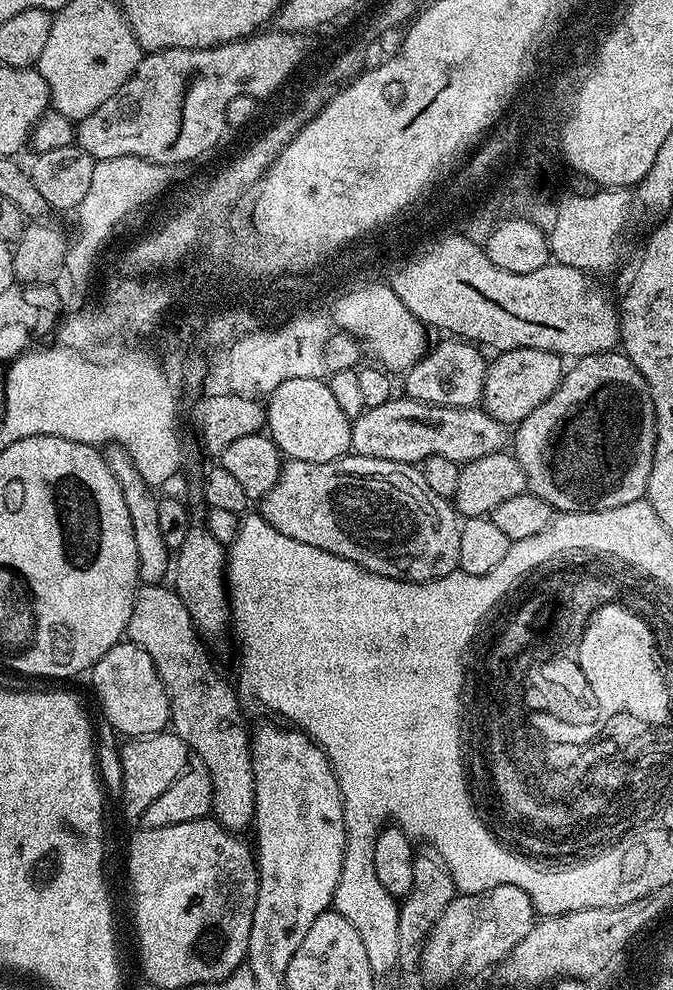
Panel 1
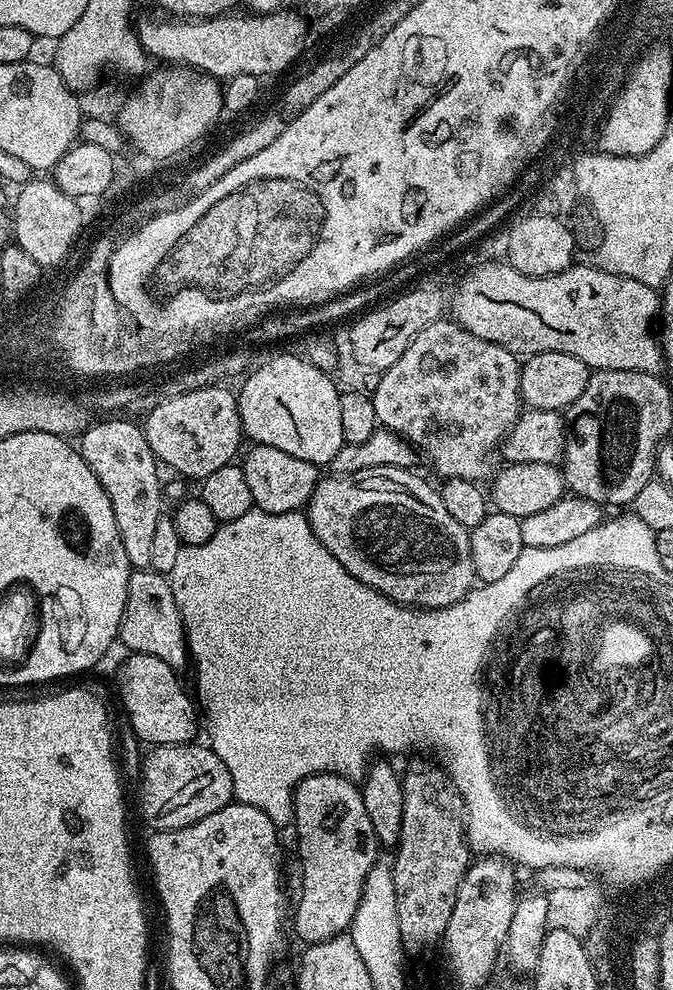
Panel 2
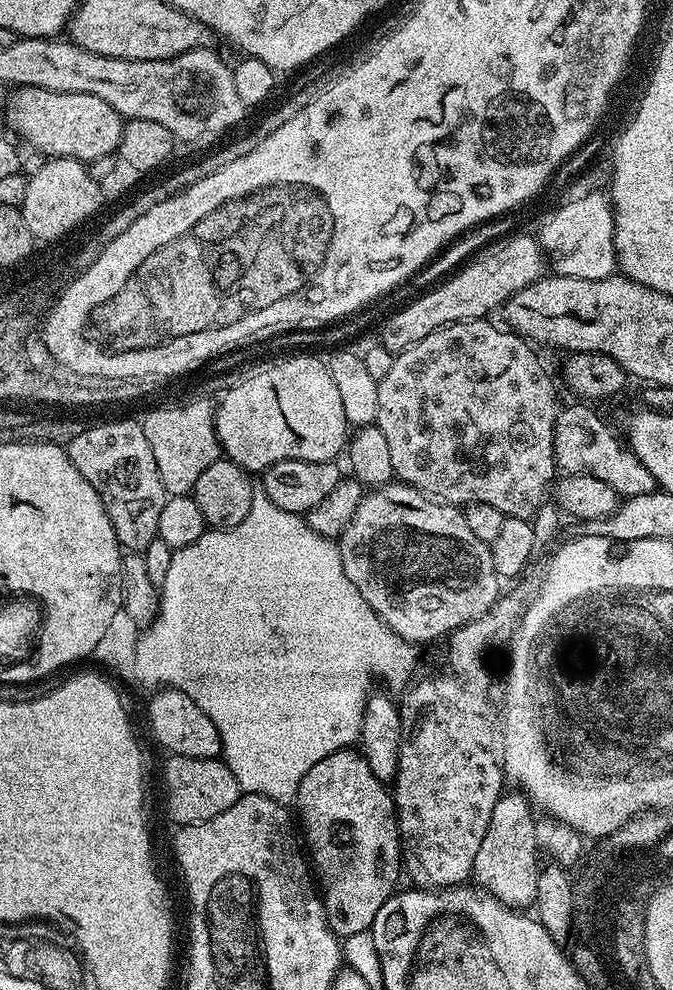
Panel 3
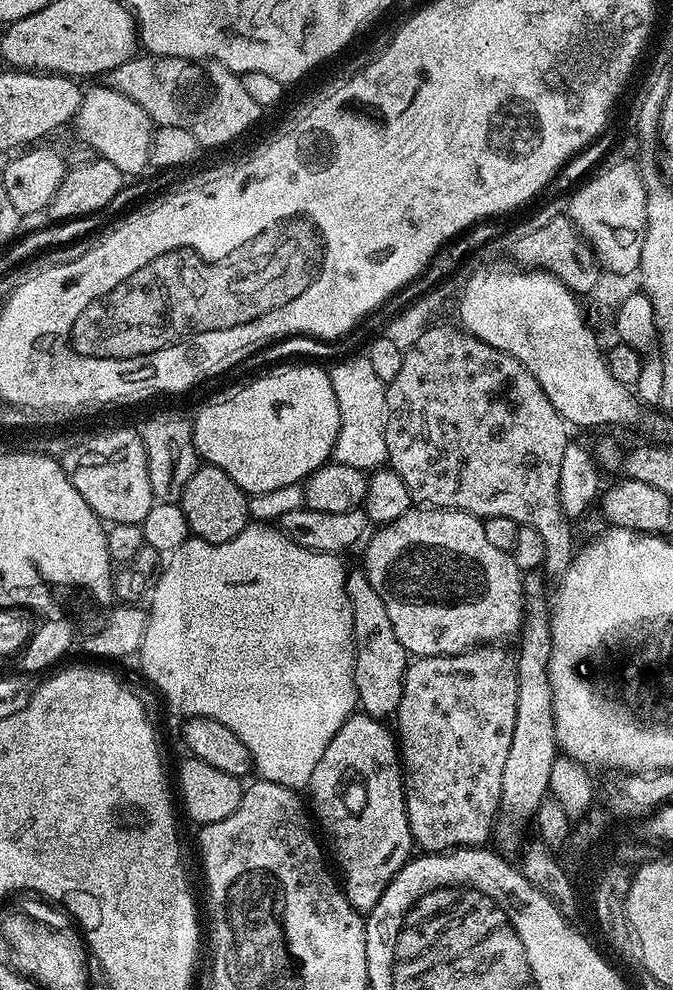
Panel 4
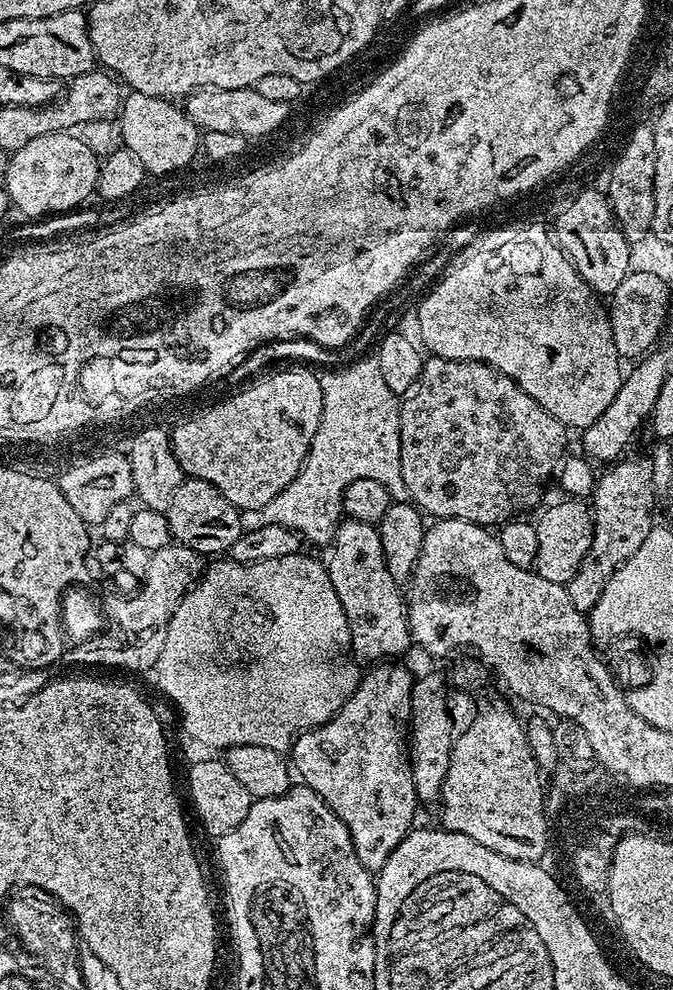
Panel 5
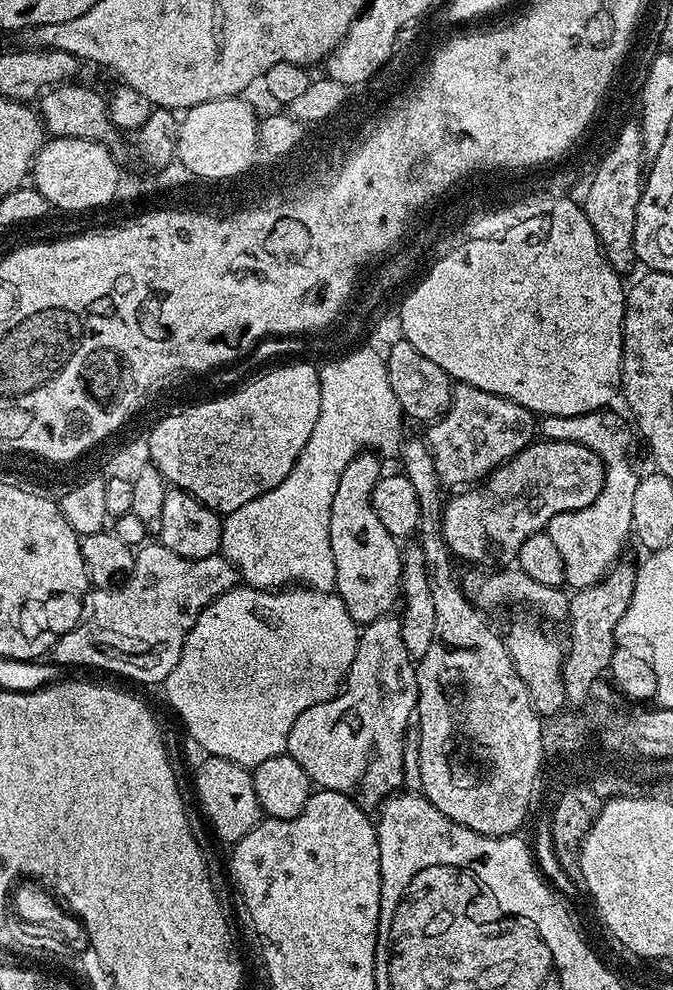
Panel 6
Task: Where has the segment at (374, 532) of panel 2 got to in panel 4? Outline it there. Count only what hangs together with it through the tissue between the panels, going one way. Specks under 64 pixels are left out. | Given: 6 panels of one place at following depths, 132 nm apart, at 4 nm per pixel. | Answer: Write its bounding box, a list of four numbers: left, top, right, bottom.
[362,506,524,657]

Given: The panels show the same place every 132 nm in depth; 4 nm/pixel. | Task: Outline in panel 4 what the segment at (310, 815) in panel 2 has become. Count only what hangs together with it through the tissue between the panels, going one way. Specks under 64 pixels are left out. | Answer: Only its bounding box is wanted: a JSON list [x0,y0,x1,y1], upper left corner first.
[306,714,414,914]

